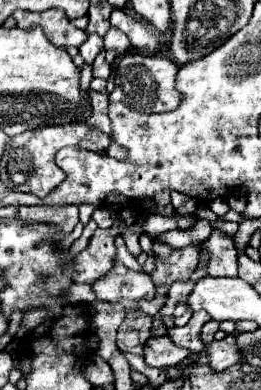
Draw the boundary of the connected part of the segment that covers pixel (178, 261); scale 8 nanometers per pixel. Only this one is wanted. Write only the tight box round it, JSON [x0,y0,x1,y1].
[142,243,200,315]

